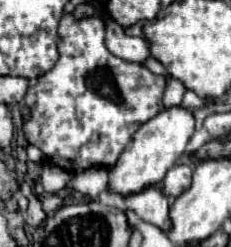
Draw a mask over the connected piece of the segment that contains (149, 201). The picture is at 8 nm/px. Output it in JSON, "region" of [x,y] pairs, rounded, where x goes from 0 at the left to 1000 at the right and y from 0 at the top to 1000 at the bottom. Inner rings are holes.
{"region":[[[645,757],[602,789],[541,798],[558,846],[576,846],[619,895],[680,911],[688,927],[723,935],[740,919],[732,895],[732,806],[706,789],[688,757]]]}

